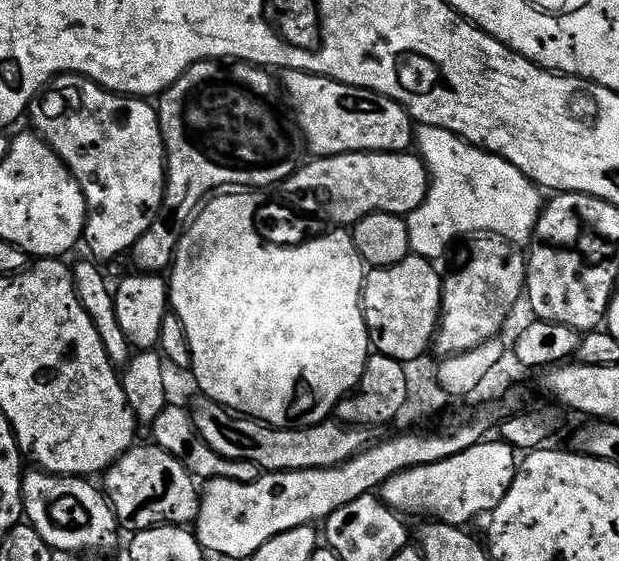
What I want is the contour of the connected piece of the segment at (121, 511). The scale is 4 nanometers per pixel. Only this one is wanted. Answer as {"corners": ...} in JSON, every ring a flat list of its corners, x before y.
{"corners":[[132,446,102,477,102,491,115,511,120,529,128,528,128,533,134,534,159,525,194,525,201,495,196,477,173,454,157,446,139,447]]}

